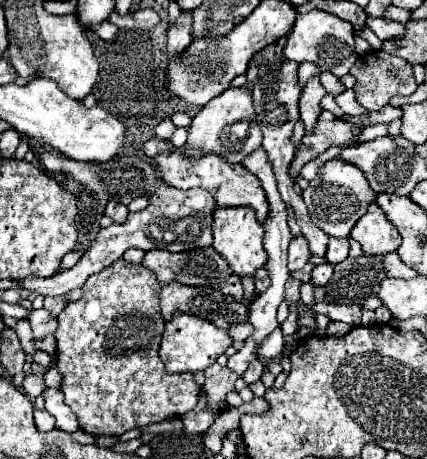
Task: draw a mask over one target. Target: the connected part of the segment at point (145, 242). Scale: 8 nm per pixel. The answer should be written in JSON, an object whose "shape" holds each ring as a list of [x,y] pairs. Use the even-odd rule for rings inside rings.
{"shape":[[[160,185],[156,193],[150,197],[150,205],[144,211],[138,213],[128,213],[128,219],[118,225],[112,223],[106,229],[100,229],[96,241],[90,245],[90,249],[84,253],[84,257],[70,269],[48,277],[48,279],[22,279],[16,281],[20,289],[34,291],[36,295],[48,297],[48,295],[64,295],[72,289],[80,289],[86,279],[104,267],[112,265],[116,259],[124,255],[130,247],[140,247],[144,251],[158,249],[158,251],[190,251],[198,247],[210,247],[212,245],[212,211],[216,209],[216,201],[208,191],[202,189],[188,189],[180,191],[168,185]]]}

